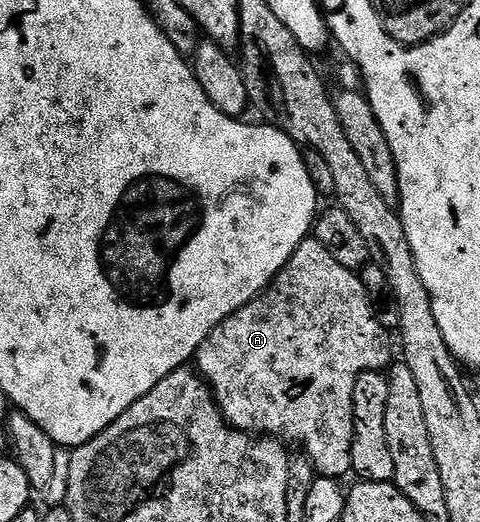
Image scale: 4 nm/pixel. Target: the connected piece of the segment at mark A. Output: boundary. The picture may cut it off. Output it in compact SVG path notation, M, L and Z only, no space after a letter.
M310 236L299 244L299 248L295 248L291 260L283 264L281 271L269 281L268 286L257 297L251 299L243 308L239 308L239 312L227 316L227 320L223 320L223 324L219 324L210 332L207 340L203 340L195 355L195 369L213 391L221 415L233 429L250 436L280 436L286 443L302 442L305 445L304 457L309 459L320 477L341 480L344 479L345 473L348 475L353 469L351 448L355 432L355 380L359 380L363 372L384 371L394 361L395 346L394 343L393 346L389 343L389 334L390 331L381 323L378 311L369 298L367 288L363 288L360 273L343 268L343 264L339 264L339 260L335 260L335 256L331 256L331 252L327 252L327 248L319 244L316 236Z

